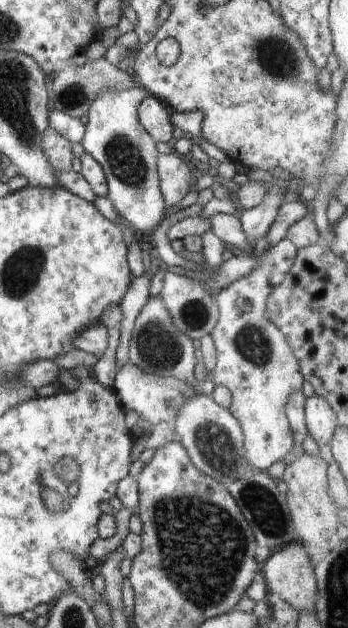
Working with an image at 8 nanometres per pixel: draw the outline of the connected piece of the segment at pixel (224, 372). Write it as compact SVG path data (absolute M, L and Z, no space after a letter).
M287 237L279 240L265 255L261 255L260 264L235 284L214 296L218 303L220 316L218 324L210 336L216 347L216 366L210 368L211 379L217 386L226 387L232 395L229 411L237 418L244 435L244 450L246 458L253 470L265 472L276 461L286 461L291 457L294 437L285 413L288 397L297 390L308 391L307 383L300 372L300 365L294 356L285 336L265 315L269 294L285 279L296 258L297 247Z

